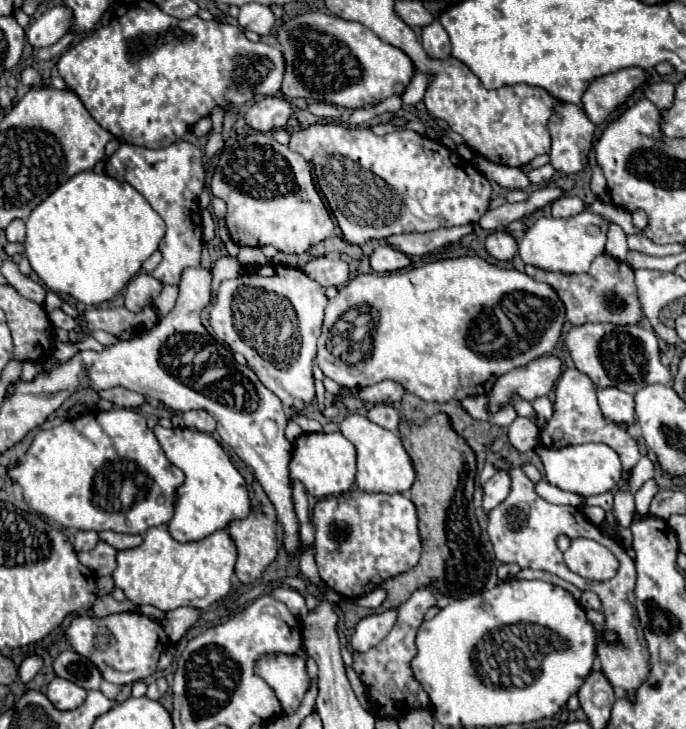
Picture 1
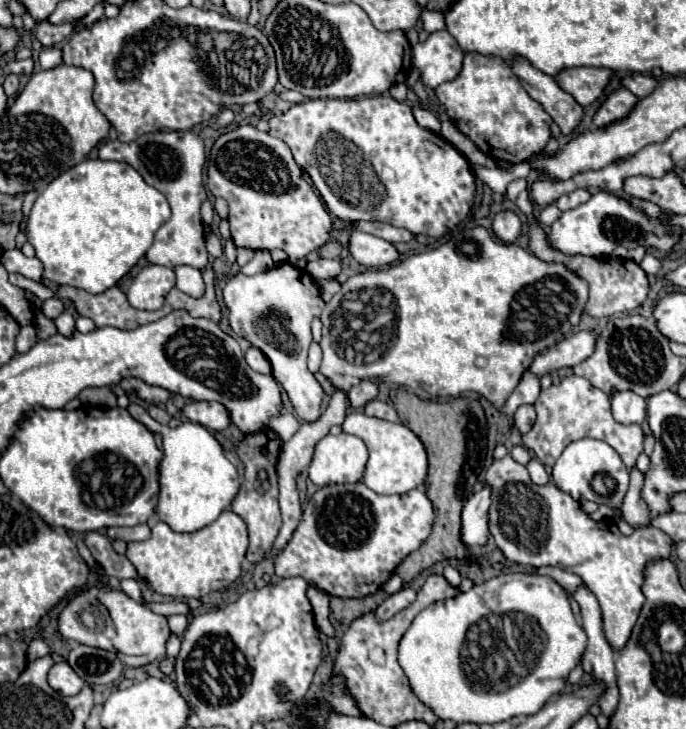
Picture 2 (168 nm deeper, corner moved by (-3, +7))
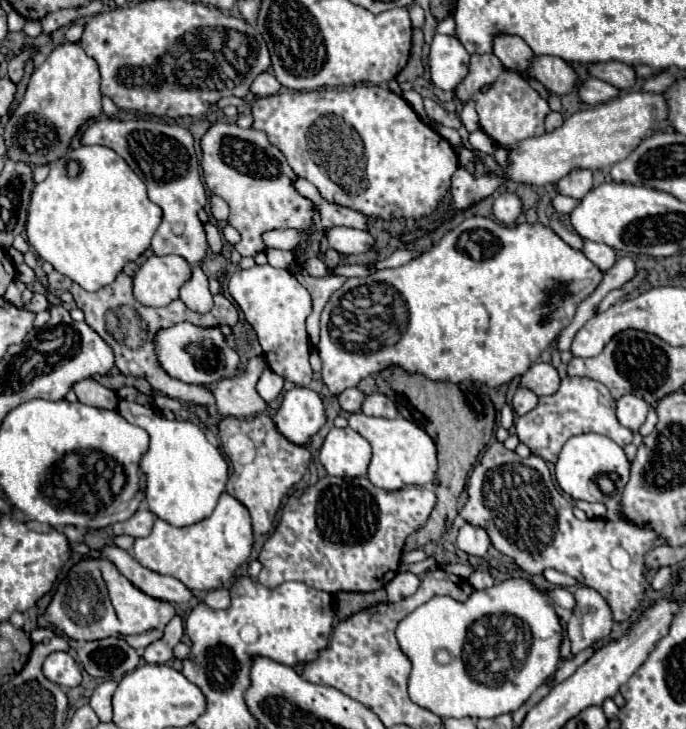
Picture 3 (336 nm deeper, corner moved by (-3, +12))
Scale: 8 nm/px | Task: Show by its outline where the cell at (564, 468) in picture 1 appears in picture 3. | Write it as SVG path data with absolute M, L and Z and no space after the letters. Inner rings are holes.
M581 434L569 438L555 464L555 478L563 492L569 494L573 500L603 502L609 510L611 520L623 518L619 512L619 498L629 480L629 460L623 448L609 440L607 436Z

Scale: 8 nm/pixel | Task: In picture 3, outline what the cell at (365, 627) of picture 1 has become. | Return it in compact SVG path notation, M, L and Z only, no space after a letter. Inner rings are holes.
M399 572L387 586L387 596L389 602L399 602L407 596L411 596L419 588L419 578L413 572Z

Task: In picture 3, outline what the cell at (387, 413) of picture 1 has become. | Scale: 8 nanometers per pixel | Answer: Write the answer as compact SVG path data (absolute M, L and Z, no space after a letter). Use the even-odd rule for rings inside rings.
M373 392L373 394L365 396L361 412L367 416L381 416L381 418L395 418L397 416L395 404L381 392Z

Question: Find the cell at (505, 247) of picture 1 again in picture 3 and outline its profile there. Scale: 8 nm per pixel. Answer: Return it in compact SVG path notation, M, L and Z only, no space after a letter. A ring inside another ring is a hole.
M503 192L497 196L493 204L493 214L503 224L513 224L521 214L521 200L513 192Z

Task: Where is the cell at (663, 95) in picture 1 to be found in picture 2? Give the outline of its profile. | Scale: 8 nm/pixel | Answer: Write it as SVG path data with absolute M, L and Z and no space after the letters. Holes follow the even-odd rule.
M631 73L631 75L623 77L623 85L631 93L635 93L639 99L643 99L643 97L647 97L647 93L653 93L659 87L659 81L645 73Z

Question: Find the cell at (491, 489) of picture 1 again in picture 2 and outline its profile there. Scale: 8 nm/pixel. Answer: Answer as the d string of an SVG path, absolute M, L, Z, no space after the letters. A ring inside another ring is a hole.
M483 483L481 491L469 497L469 501L463 507L461 523L463 523L463 543L473 547L473 545L485 545L489 537L489 527L487 527L487 509L491 507L491 485Z

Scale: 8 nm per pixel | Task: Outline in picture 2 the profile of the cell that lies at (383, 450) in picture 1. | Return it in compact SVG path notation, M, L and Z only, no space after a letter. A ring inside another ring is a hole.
M353 411L345 417L341 427L345 433L361 437L369 449L369 461L365 465L363 475L363 483L369 489L373 489L375 493L393 495L393 493L407 493L423 485L427 475L427 453L419 437L403 423L389 423L377 417L369 417L363 411Z

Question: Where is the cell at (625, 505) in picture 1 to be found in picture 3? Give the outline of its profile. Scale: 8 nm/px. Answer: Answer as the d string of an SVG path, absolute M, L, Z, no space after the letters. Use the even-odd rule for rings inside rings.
M577 376L563 378L559 390L553 396L541 396L539 404L531 412L517 418L515 428L519 440L527 444L533 454L539 454L541 458L553 464L557 462L563 444L571 436L595 432L595 434L609 436L621 448L625 444L631 444L633 440L633 432L621 426L615 416L615 398L609 394L609 390L591 378L577 378Z

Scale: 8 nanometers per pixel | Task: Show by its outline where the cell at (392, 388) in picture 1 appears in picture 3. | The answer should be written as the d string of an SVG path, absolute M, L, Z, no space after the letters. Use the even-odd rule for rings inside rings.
M347 388L347 390L343 390L343 392L337 396L337 402L339 402L341 410L353 414L353 412L359 412L359 410L361 410L363 398L365 398L365 394L359 392L357 388Z

